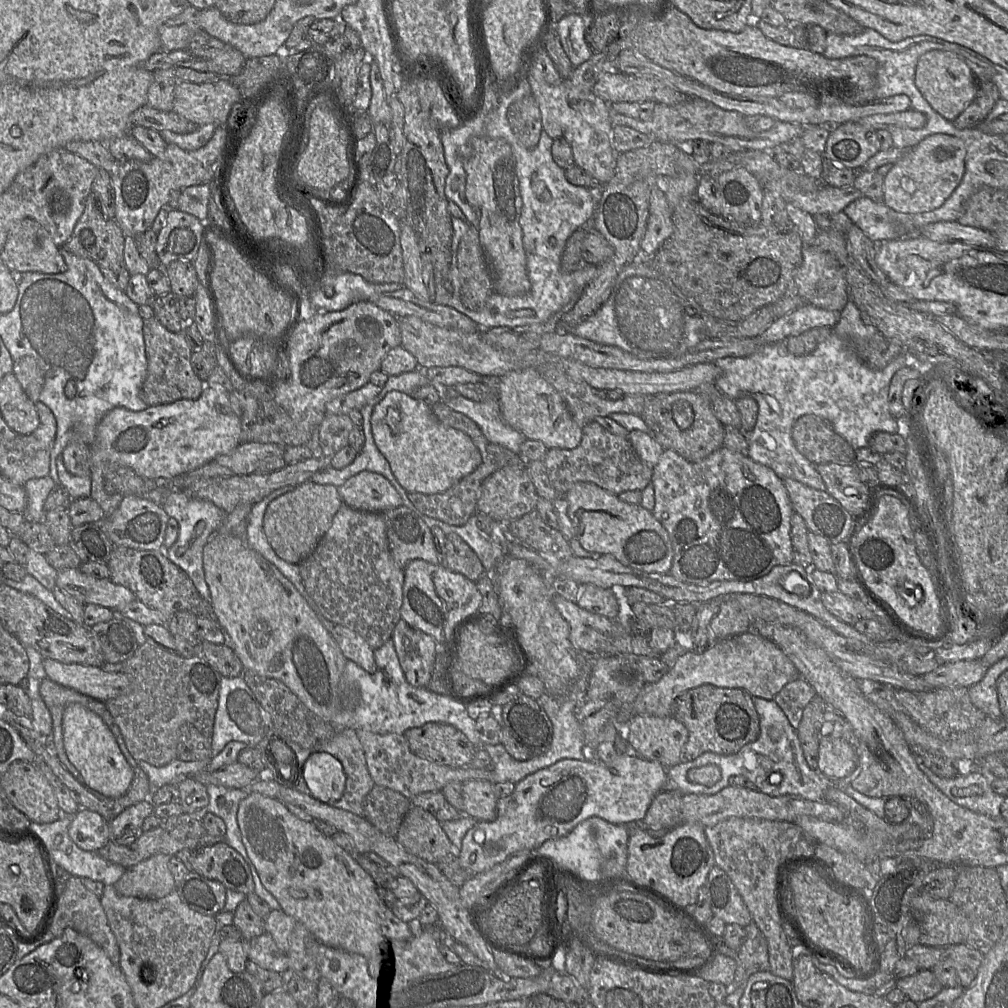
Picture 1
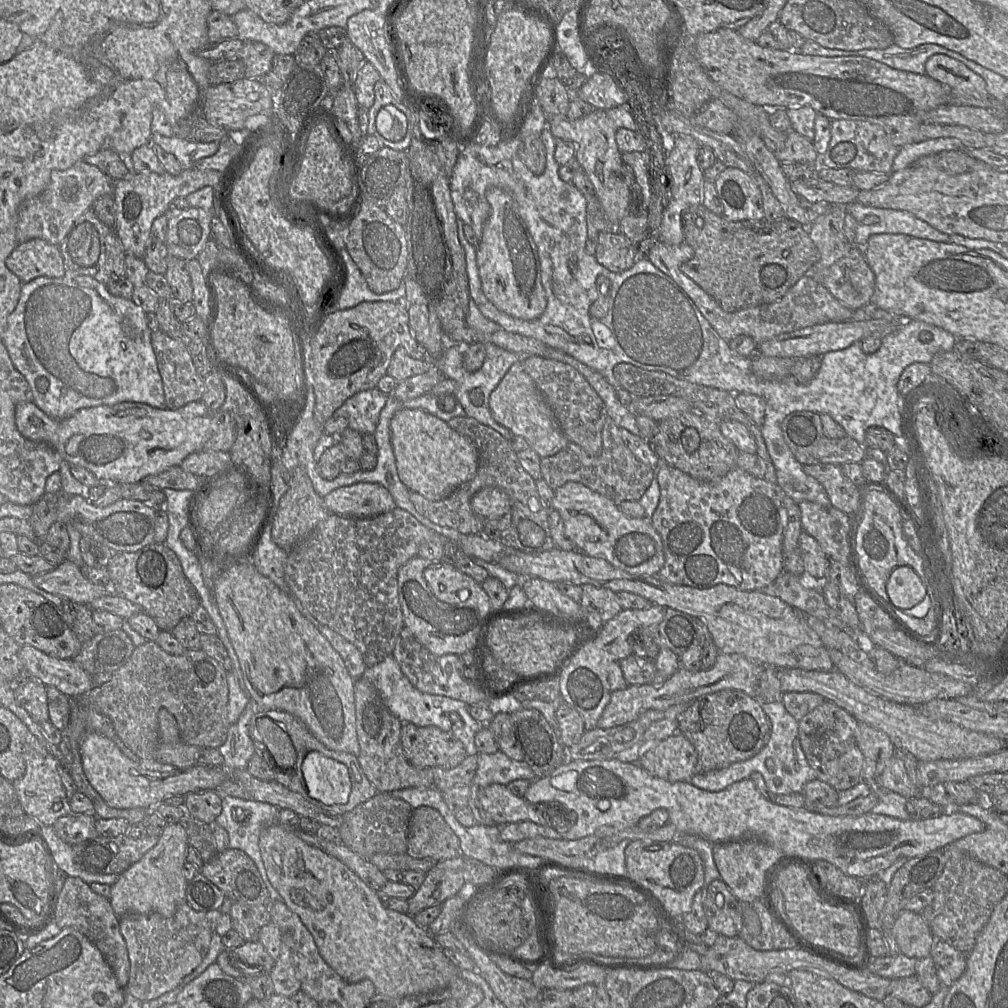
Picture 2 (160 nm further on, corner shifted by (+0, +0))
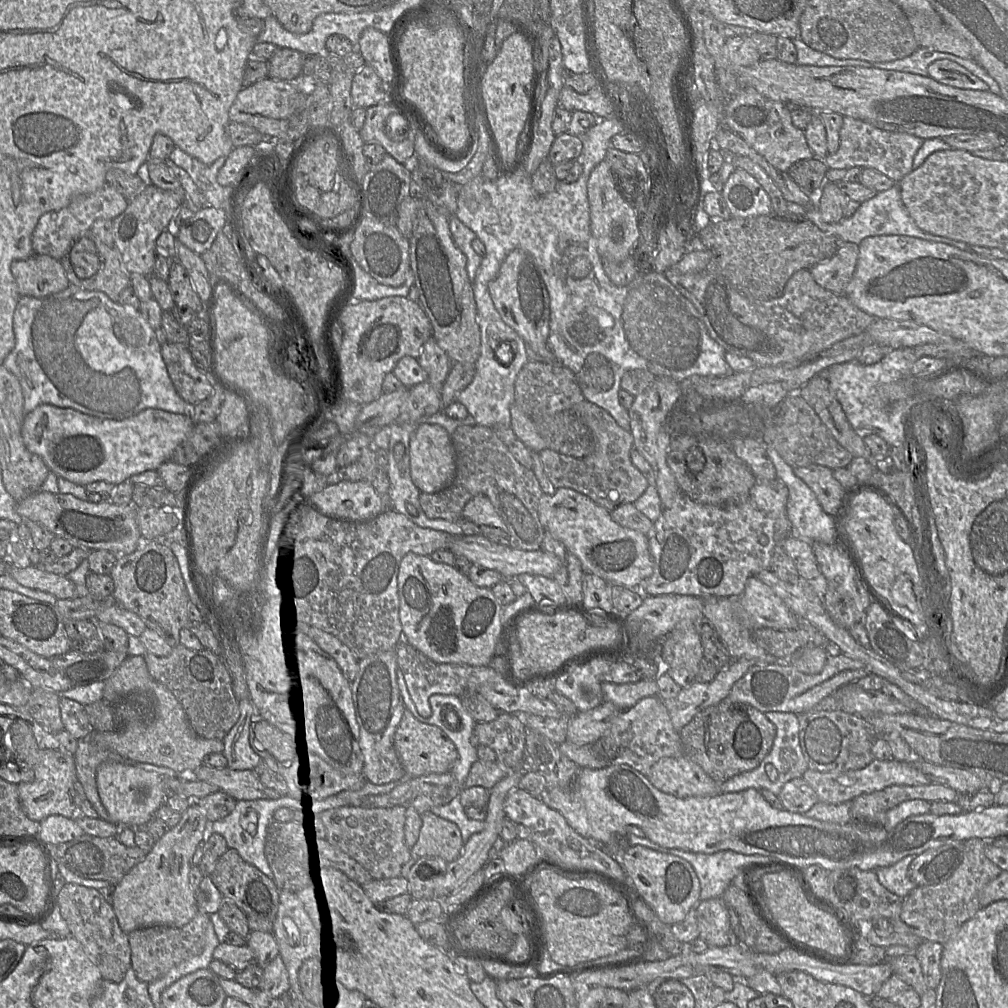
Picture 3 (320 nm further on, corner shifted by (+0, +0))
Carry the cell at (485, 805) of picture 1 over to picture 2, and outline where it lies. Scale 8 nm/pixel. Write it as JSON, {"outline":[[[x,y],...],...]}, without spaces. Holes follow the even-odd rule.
{"outline":[[[494,783],[480,788],[479,800],[496,825],[525,820],[546,825],[547,818],[553,816],[549,804],[532,804],[514,795],[507,785]]]}

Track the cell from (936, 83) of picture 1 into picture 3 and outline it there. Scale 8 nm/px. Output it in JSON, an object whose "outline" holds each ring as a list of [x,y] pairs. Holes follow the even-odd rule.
{"outline":[[[947,59],[936,60],[928,66],[928,77],[958,89],[988,91],[988,85],[961,65]]]}

